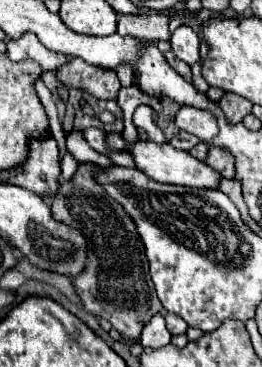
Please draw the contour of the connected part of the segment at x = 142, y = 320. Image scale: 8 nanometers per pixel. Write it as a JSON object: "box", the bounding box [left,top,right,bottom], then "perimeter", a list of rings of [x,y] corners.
{"box":[51,162,163,340],"perimeter":[[[87,162],[83,166],[79,166],[77,174],[69,180],[69,182],[63,182],[61,188],[59,188],[59,194],[55,196],[53,204],[51,204],[51,212],[53,212],[53,218],[59,220],[59,222],[65,222],[67,226],[73,226],[77,228],[85,238],[87,238],[87,246],[89,246],[89,252],[87,252],[87,268],[77,276],[73,278],[73,284],[75,284],[75,290],[85,306],[85,310],[89,314],[95,314],[99,318],[105,318],[111,322],[111,326],[115,330],[121,332],[123,338],[127,340],[133,340],[133,338],[139,338],[141,336],[141,330],[143,326],[163,308],[159,298],[155,296],[155,288],[151,284],[151,276],[149,276],[149,268],[147,268],[147,258],[145,258],[145,248],[143,248],[143,242],[135,230],[135,224],[133,220],[123,212],[123,208],[119,204],[115,204],[115,200],[111,200],[101,186],[97,186],[93,182],[93,172],[95,172],[95,164]]]}

